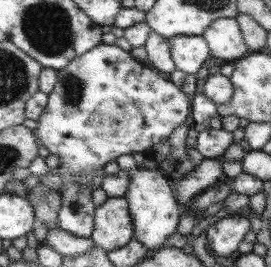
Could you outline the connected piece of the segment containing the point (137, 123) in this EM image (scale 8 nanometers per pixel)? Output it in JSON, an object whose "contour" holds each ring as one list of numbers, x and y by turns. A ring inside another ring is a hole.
{"contour":[[97,44,95,48,73,58,63,69,57,70,56,76,55,85,47,96,44,113,37,119,34,132,37,140,41,141,41,146,59,160,61,180,65,182,59,194,61,207,57,213,57,228,75,237,87,239,95,227,96,208,91,200,92,191,75,185,69,176,83,174,91,180,95,170,103,169,105,164,120,155,141,154,156,143,165,143,173,129,185,122,185,117,190,115,189,99,172,81,165,81,151,68,139,65,129,53,121,51,115,44]]}

